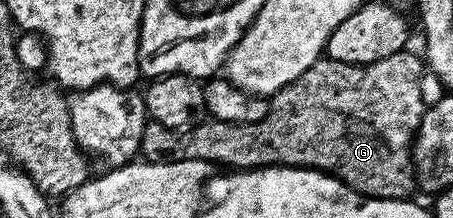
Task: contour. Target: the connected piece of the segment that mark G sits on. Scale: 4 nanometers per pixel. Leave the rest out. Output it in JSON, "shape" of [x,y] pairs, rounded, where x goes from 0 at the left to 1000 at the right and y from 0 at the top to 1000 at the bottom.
{"shape":[[[890,220],[865,257],[848,257],[848,275],[830,275],[810,303],[779,303],[744,284],[717,257],[702,271],[700,284],[675,317],[671,335],[653,367],[638,376],[627,404],[618,404],[594,454],[596,509],[583,532],[583,550],[563,560],[497,560],[464,541],[442,564],[439,578],[426,578],[422,596],[382,596],[362,587],[362,569],[338,550],[325,555],[313,628],[311,720],[327,743],[386,743],[389,734],[450,734],[453,743],[481,761],[510,761],[506,775],[517,789],[536,780],[565,780],[592,761],[656,761],[671,780],[709,780],[713,798],[733,798],[751,821],[768,862],[777,862],[801,908],[885,908],[903,913],[909,881],[916,885],[916,780],[912,743],[912,697],[907,674],[914,665],[914,628],[927,587],[929,541],[936,532],[943,482],[936,440],[927,440],[927,367],[936,335],[936,284],[929,261],[903,248],[903,225]]]}

